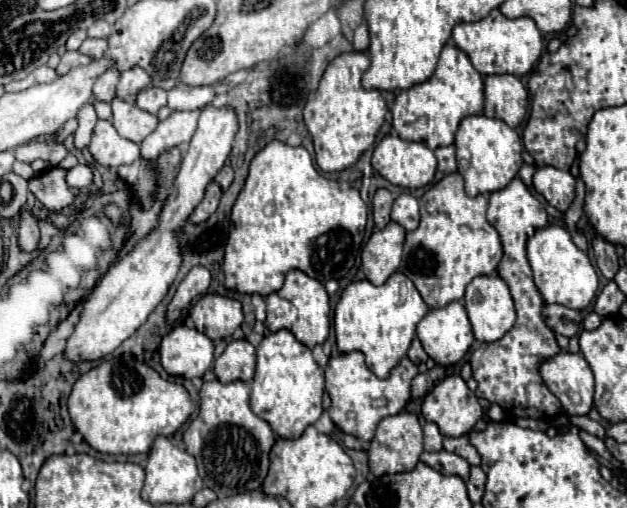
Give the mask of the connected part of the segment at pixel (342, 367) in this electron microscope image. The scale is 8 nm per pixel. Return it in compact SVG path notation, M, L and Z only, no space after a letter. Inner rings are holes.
M359 351L353 353L341 353L333 355L325 367L325 387L331 397L329 417L333 419L335 427L341 433L349 433L357 437L359 441L371 441L379 421L387 415L397 415L409 401L411 391L411 379L417 375L417 365L411 363L407 357L401 359L401 363L391 371L387 379L377 379L363 361L363 355Z

